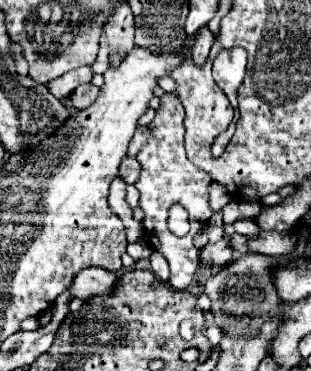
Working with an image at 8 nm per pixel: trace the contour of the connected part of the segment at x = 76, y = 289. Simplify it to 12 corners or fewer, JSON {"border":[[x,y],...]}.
{"border":[[86,268],[68,290],[76,298],[110,296],[122,276]]}

